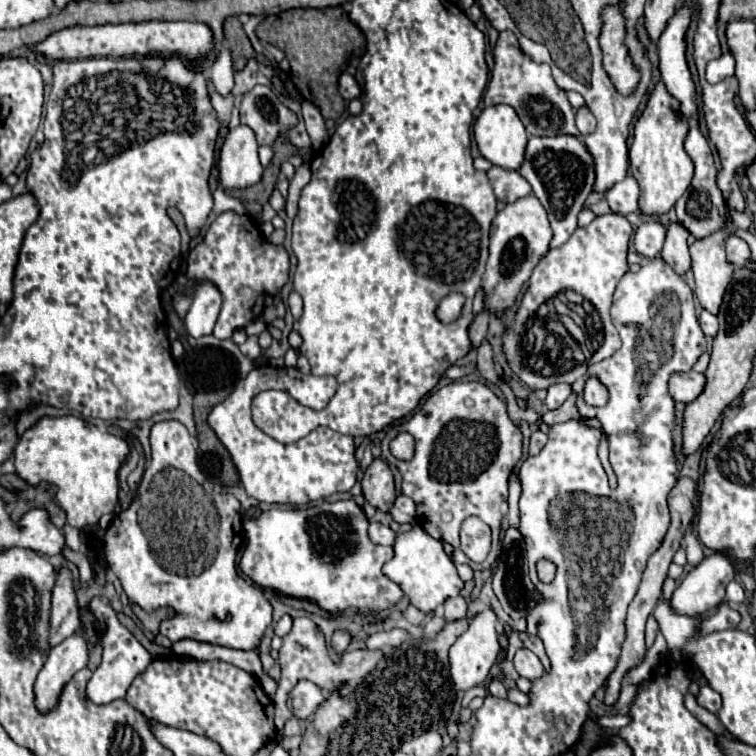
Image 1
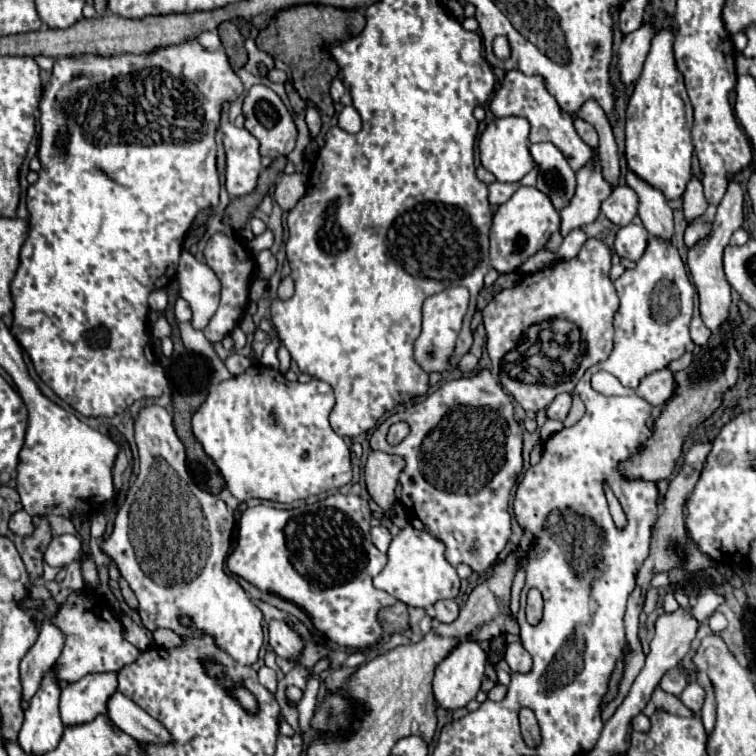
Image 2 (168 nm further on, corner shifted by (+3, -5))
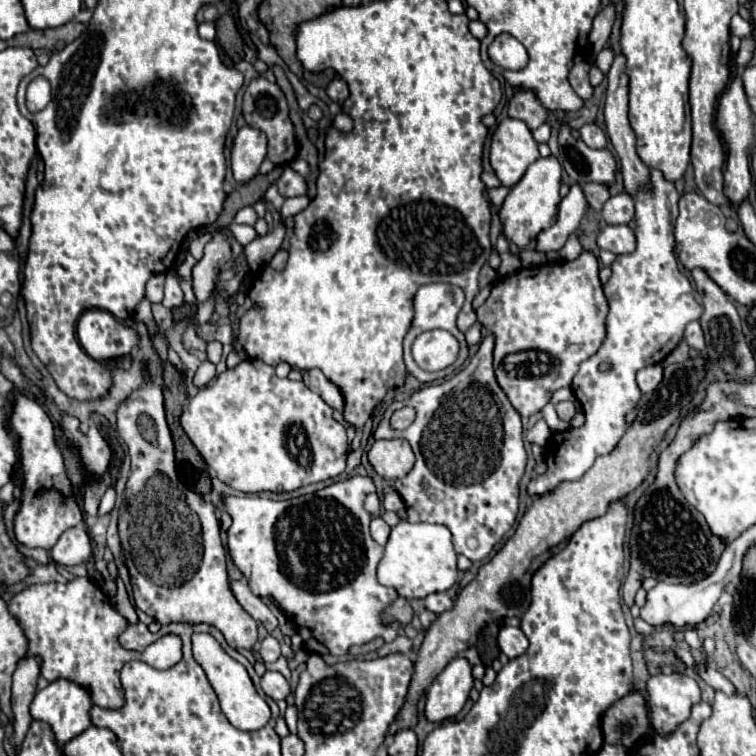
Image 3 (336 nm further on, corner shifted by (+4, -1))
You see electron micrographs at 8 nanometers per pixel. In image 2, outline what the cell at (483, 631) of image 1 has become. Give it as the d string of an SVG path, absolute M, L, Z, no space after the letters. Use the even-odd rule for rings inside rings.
M466 641L460 643L438 667L436 667L436 677L432 681L432 691L438 707L442 709L460 709L468 701L476 697L480 691L480 683L484 677L484 665L486 665L486 653L480 649L478 643Z

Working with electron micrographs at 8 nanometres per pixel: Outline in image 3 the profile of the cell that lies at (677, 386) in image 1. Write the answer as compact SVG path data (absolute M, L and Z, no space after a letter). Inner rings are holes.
M651 365L651 367L643 367L637 373L637 385L641 389L641 393L651 393L655 391L655 387L661 383L663 379L663 367L661 365Z

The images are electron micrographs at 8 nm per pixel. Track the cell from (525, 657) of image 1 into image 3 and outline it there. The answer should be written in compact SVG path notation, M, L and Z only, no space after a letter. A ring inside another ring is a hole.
M503 627L497 641L499 641L501 651L503 651L509 659L515 659L515 657L523 655L523 653L527 651L527 647L529 647L527 637L525 637L525 633L523 633L519 627Z

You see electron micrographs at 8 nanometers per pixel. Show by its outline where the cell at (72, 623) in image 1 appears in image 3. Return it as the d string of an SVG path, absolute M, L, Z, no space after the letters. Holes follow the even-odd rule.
M33 655L33 657L23 657L17 663L17 669L13 673L13 713L15 713L15 733L11 737L15 749L19 749L29 723L31 723L31 713L29 713L29 705L37 693L37 679L41 675L41 657Z

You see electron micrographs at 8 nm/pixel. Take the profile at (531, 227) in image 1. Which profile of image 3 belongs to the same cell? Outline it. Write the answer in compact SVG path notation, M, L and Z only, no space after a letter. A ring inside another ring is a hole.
M553 155L547 157L547 159L537 159L533 165L529 165L529 169L521 177L521 181L511 187L509 195L505 197L505 201L503 201L501 209L499 209L503 235L505 235L505 239L509 243L513 243L513 245L523 249L545 227L553 225L553 221L557 217L559 201L561 201L559 185L561 185L561 165Z

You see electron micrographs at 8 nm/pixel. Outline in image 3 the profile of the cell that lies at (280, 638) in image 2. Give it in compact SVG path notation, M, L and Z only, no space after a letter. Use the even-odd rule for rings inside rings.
M231 581L231 589L233 589L237 601L241 603L241 607L243 607L253 619L261 621L269 633L273 633L273 629L277 629L277 625L279 625L279 623L277 623L277 617L271 613L271 609L269 609L257 595L251 593L251 589L249 589L247 583L243 583L243 581Z

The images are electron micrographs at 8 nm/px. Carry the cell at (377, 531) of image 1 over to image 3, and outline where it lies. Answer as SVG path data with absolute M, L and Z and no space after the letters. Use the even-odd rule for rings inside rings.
M377 517L377 519L371 521L371 537L375 539L379 545L385 545L385 543L387 543L390 531L389 525L387 525L381 517Z

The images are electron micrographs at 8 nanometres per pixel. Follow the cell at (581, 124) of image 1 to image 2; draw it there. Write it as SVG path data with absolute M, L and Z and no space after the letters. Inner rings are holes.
M574 119L574 127L576 127L576 131L578 131L578 135L582 137L582 141L586 143L586 145L590 145L592 149L598 149L598 133L596 133L596 129L590 125L590 123L586 123L584 119Z

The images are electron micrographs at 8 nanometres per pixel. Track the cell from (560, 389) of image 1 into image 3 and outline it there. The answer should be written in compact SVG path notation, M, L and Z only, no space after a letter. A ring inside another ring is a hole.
M561 401L561 403L557 403L555 405L555 409L557 409L557 415L559 415L559 419L561 421L571 421L573 419L573 415L575 415L575 405L571 403L571 401Z

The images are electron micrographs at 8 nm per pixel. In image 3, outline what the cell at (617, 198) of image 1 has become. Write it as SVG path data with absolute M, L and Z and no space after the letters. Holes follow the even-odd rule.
M619 193L607 199L607 203L603 205L603 219L609 225L619 225L619 223L629 223L635 217L635 209L633 209L633 197L627 193Z

